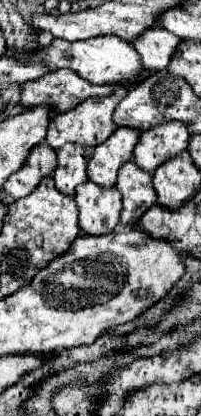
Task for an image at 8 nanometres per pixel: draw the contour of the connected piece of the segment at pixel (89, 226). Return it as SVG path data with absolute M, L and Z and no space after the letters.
M83 182L75 190L75 202L79 208L79 226L85 234L109 234L119 224L119 212L121 212L121 194L113 188L97 186L95 182Z

